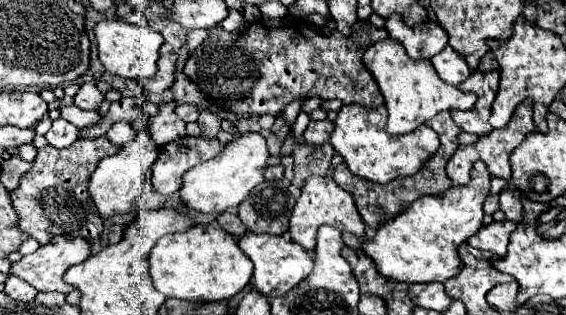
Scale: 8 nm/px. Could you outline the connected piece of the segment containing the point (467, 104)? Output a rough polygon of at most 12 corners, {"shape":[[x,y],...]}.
{"shape":[[391,38],[363,54],[389,112],[409,134],[443,110],[471,110],[473,92],[443,82],[431,60]]}

